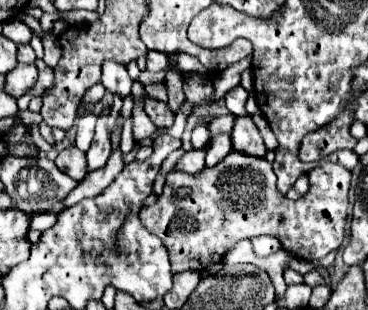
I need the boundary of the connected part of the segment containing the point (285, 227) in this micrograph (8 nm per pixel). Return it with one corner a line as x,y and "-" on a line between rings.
230,152
218,168
204,168
202,174
186,174
186,172
170,172
162,196
148,206
142,208
140,220
156,234
170,254
172,276
186,270
206,270
214,262
220,262
224,252
228,252
238,240
254,238
260,234
270,234
280,240
282,248
286,248
292,256
312,262
324,258
328,252
338,250
344,240
344,224
346,224
346,208
348,208
348,188
350,188
350,172
344,166
324,162
310,172
310,190
298,200
288,200
278,194
276,174
272,164
266,158
246,158
246,154

